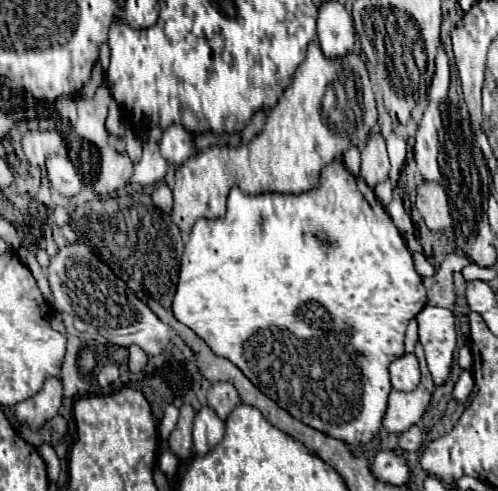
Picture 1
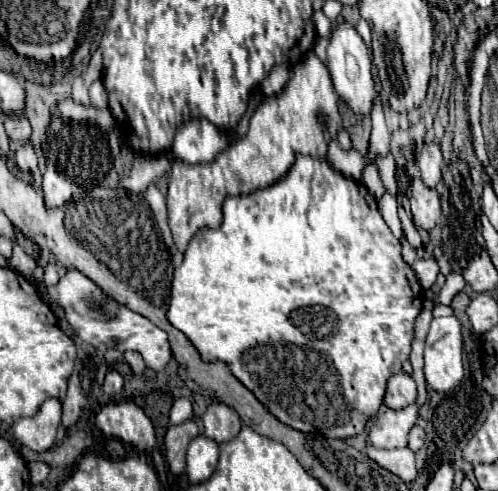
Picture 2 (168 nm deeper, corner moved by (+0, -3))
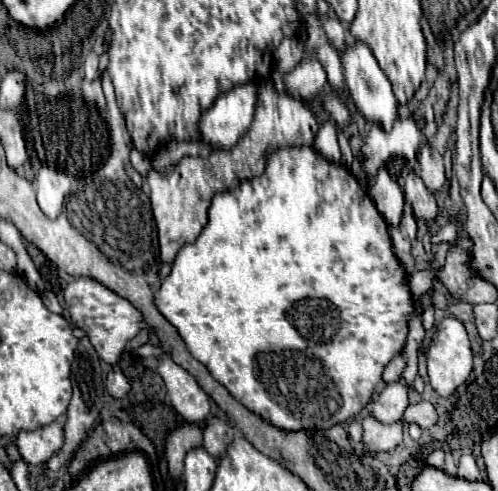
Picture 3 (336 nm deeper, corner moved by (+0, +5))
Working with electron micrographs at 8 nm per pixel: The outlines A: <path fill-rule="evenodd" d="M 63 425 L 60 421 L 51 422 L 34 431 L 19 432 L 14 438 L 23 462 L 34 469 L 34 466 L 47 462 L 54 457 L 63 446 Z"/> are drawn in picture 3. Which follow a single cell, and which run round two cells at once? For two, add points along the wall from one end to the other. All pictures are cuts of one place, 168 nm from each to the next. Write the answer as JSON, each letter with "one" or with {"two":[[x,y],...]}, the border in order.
{"A":"one"}

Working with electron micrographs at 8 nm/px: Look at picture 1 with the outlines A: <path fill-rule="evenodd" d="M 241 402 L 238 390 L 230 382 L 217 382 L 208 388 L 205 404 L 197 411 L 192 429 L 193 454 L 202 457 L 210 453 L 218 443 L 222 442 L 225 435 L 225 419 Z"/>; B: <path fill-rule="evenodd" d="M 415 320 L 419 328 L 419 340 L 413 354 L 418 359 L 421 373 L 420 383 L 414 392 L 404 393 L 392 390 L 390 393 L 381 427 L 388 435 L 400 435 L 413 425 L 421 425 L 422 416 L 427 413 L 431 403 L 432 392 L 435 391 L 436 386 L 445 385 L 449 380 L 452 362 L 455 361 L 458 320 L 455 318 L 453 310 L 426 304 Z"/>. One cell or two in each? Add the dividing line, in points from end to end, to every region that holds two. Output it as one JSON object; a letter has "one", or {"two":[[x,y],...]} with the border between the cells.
{"A":{"two":[[205,405],[209,406],[224,421]]},"B":{"two":[[419,340],[422,345],[427,369],[431,379],[437,385]]}}

